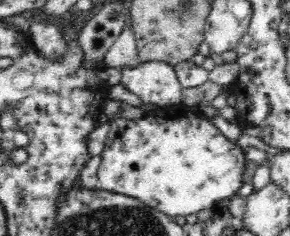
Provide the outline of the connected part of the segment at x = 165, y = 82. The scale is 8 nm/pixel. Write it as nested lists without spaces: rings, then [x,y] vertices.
[[[141,62],[133,68],[124,67],[119,82],[147,105],[170,107],[182,99],[182,84],[168,62]]]

